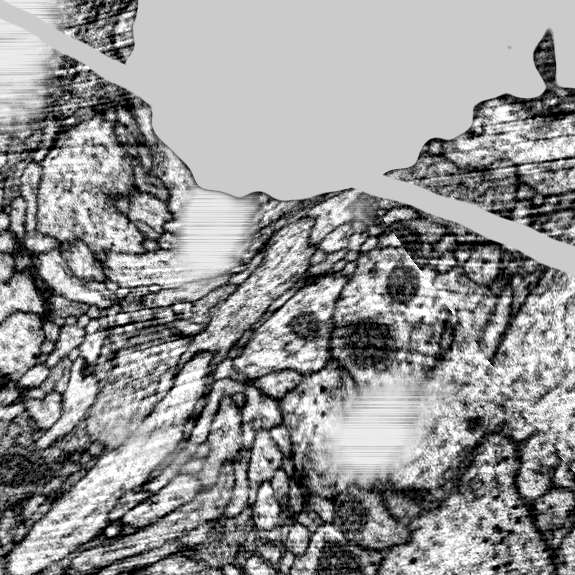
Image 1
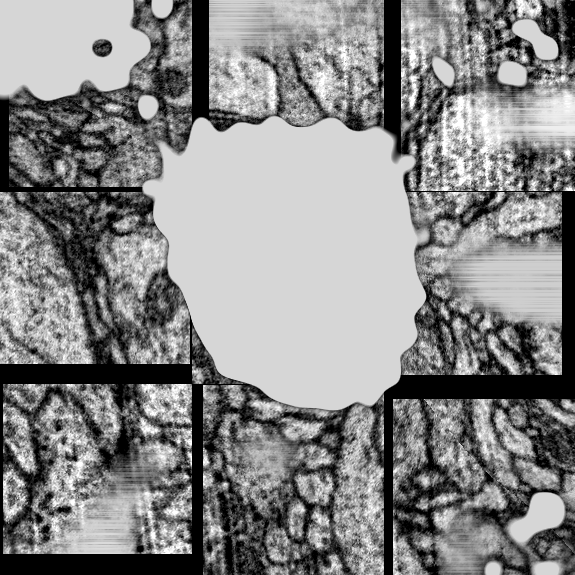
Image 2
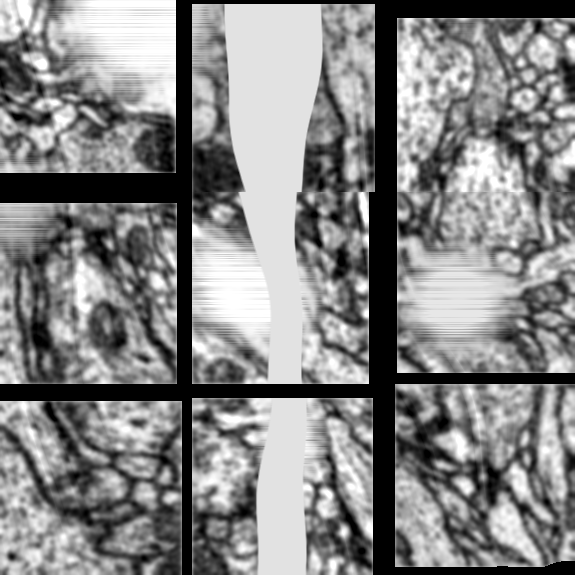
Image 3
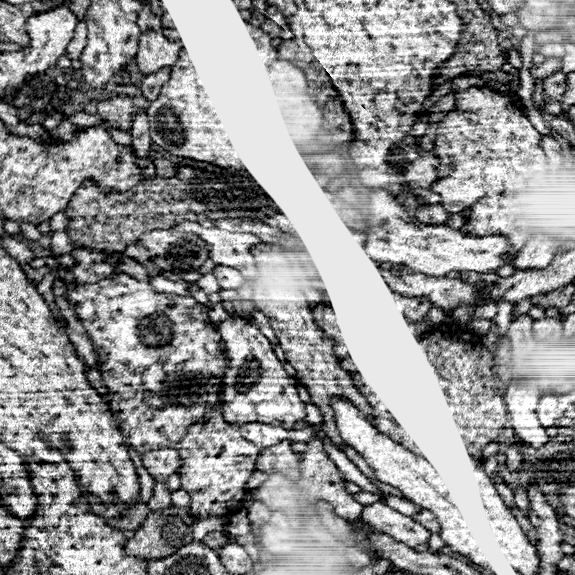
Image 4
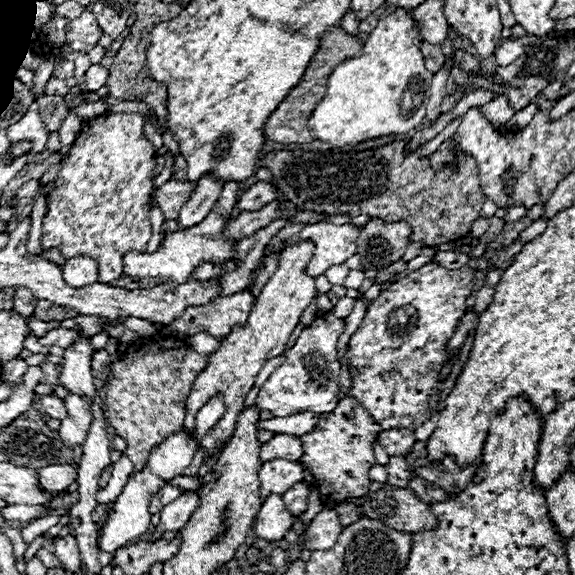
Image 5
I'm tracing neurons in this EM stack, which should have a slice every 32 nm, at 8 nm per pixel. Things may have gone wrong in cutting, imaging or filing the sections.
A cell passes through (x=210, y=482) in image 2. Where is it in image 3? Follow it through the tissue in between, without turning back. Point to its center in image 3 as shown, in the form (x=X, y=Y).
(x=147, y=489)

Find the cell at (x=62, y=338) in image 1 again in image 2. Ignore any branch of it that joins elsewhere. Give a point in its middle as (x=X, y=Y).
(x=461, y=304)

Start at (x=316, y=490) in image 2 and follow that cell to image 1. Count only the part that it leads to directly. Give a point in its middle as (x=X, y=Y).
(x=265, y=453)

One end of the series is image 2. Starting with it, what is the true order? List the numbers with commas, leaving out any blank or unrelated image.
2, 3, 5, 4, 1

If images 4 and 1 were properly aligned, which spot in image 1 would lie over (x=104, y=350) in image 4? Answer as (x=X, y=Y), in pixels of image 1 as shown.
(x=441, y=310)

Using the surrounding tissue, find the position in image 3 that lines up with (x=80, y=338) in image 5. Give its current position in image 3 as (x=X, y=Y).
(x=533, y=318)

